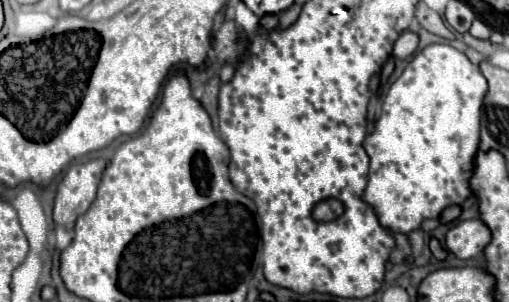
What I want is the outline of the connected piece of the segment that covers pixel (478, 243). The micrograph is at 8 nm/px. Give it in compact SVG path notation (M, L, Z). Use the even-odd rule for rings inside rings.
M480 219L460 221L446 233L446 247L458 259L472 259L490 243L490 229Z

